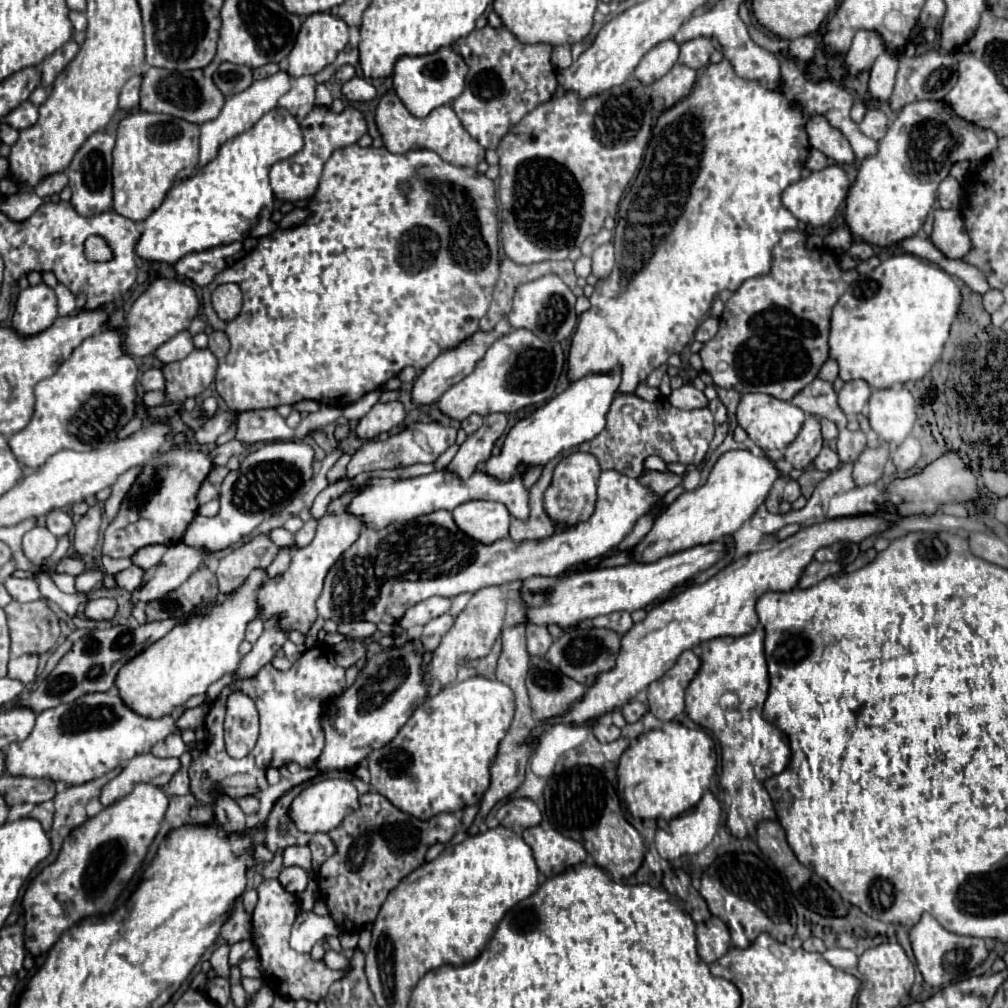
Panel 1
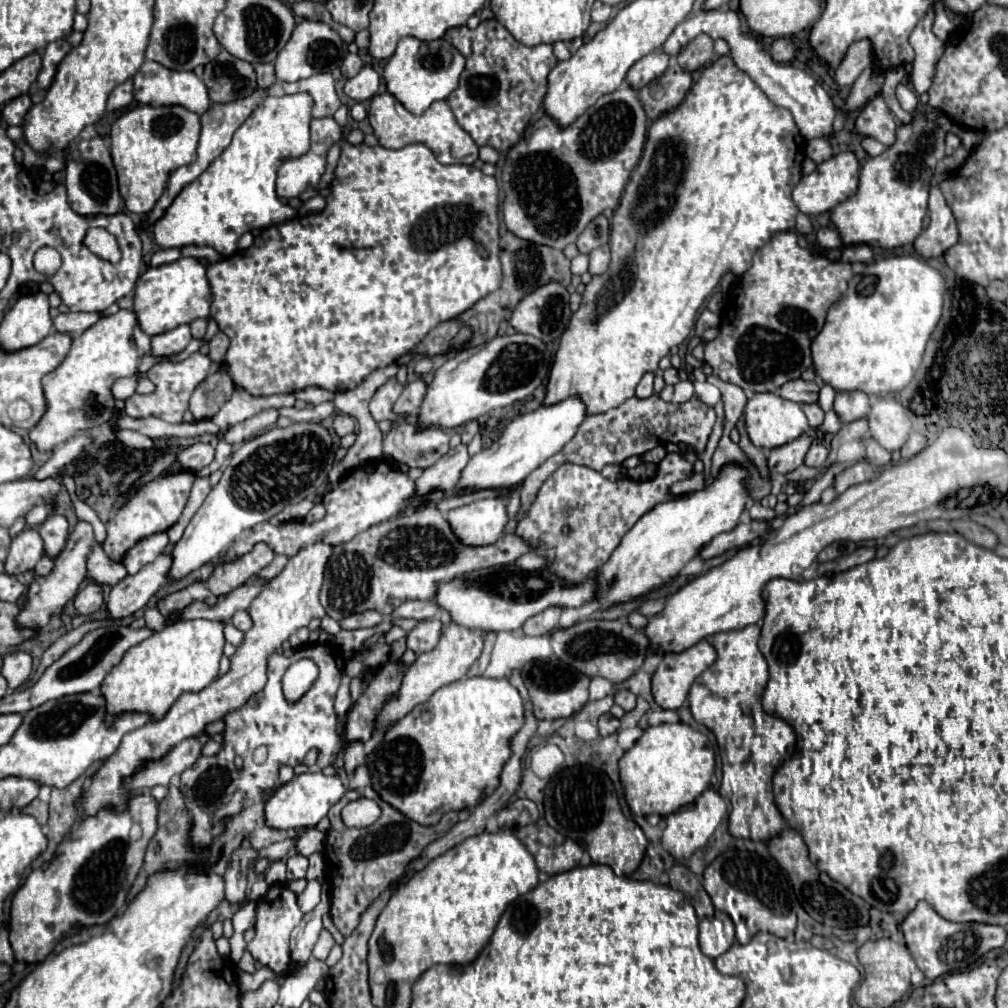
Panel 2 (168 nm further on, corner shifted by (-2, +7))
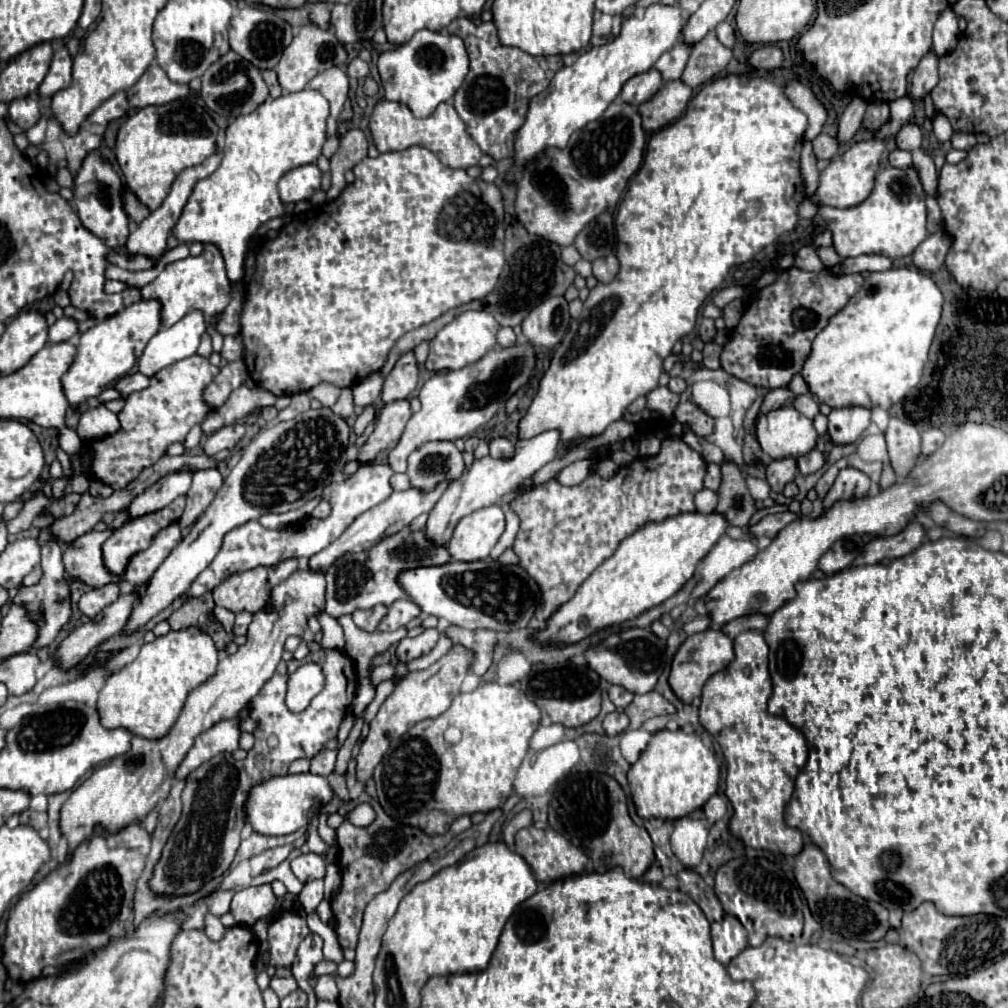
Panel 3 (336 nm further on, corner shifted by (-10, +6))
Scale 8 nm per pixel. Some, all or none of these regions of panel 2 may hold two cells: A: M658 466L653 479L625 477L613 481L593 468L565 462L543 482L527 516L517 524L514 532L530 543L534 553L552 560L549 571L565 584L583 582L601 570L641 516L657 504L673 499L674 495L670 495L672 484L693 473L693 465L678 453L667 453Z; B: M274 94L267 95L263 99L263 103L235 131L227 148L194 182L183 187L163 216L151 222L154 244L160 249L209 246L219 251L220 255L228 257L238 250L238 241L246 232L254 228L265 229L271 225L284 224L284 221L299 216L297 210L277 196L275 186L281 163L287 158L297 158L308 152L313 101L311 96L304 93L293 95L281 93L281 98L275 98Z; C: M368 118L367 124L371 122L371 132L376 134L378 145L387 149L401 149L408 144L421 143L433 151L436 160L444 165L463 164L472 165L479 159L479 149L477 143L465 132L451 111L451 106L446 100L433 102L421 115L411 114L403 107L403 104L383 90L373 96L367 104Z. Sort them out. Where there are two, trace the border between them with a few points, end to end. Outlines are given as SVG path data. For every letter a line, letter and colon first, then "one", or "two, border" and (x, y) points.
A: one
B: one
C: one

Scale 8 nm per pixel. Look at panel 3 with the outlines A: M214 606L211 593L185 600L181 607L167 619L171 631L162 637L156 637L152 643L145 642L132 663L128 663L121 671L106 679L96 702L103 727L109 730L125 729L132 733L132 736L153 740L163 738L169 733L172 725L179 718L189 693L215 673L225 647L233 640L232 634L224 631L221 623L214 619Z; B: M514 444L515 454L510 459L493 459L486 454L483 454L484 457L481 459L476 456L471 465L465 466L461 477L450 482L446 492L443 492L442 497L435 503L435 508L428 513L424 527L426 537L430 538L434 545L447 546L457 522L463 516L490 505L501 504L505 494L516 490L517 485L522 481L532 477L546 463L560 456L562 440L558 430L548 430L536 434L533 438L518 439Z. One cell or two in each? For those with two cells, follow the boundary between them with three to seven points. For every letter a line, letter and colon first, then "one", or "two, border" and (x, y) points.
A: two, border (171, 630), (180, 630), (189, 626), (201, 628), (210, 636), (214, 647), (221, 654)
B: one

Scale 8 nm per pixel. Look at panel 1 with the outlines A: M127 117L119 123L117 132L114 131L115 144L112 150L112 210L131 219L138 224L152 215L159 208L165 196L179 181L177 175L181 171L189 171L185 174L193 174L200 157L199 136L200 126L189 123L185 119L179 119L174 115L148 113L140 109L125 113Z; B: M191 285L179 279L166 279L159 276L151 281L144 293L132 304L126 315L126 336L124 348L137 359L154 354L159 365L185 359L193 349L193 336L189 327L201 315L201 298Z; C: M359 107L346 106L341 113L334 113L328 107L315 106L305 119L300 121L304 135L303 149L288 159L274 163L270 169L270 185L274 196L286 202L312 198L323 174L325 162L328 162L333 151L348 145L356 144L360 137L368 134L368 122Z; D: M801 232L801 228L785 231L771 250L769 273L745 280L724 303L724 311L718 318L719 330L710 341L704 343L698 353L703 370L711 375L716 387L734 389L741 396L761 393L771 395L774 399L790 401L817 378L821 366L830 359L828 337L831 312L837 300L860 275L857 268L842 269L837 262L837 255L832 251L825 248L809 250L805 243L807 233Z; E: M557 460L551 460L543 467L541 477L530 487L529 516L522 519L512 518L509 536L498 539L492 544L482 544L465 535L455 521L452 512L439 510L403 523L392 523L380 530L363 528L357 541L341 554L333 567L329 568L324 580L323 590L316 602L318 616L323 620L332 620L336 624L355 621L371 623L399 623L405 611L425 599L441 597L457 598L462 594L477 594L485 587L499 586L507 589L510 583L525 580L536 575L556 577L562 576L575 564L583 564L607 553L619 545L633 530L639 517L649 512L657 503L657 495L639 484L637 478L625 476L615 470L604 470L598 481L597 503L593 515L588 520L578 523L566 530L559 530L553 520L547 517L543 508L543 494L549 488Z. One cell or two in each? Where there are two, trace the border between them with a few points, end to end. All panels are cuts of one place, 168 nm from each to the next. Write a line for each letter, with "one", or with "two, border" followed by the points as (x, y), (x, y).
A: one
B: two, border (187, 330), (184, 329), (177, 332), (154, 353)
C: one
D: one
E: two, border (560, 531), (542, 538), (520, 541), (515, 541), (508, 537)

